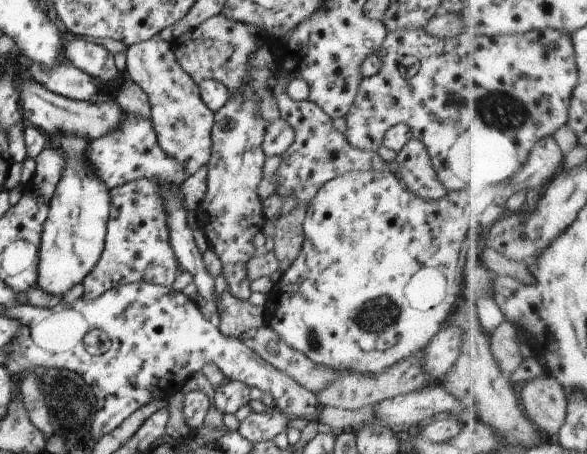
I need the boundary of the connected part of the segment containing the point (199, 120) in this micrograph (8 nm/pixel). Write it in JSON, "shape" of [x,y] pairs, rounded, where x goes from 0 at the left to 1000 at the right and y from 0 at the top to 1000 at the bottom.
{"shape":[[[261,81],[216,101],[211,121],[210,165],[250,209],[256,229],[254,262],[266,293],[269,324],[303,363],[310,363],[317,385],[327,385],[356,352],[363,247],[344,227],[330,176],[300,139],[286,93]]]}

